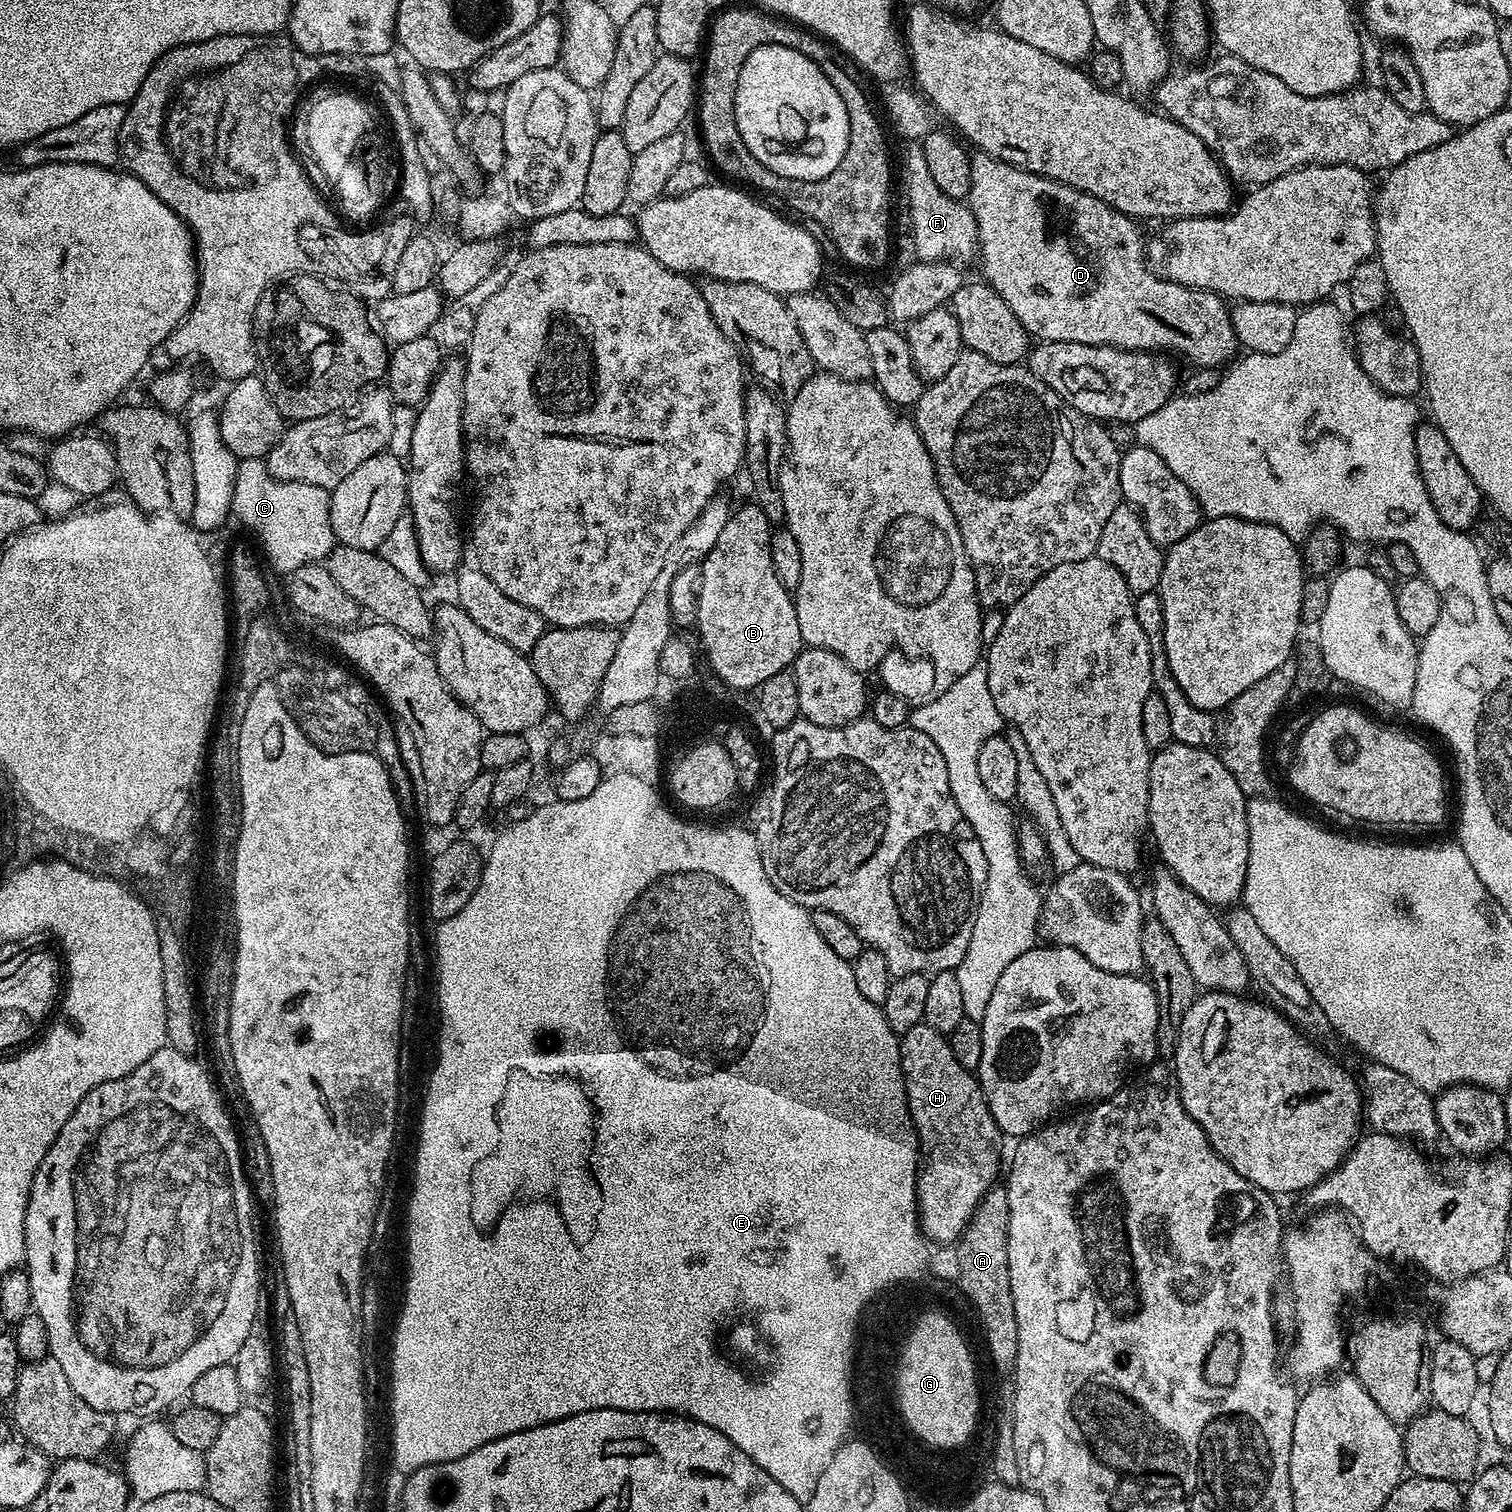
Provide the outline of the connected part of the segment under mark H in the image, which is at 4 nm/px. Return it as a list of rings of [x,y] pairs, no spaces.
[[[923,1022],[903,1032],[900,1065],[908,1112],[920,1140],[922,1159],[916,1174],[920,1230],[929,1241],[951,1245],[959,1241],[978,1202],[997,1183],[996,1175],[1001,1175],[1002,1133],[990,1114],[979,1079],[954,1058],[945,1033]]]

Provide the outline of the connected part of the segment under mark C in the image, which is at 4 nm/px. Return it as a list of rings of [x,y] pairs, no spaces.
[[[262,458],[244,459],[238,461],[231,513],[256,536],[264,550],[262,554],[267,565],[269,562],[282,576],[288,576],[294,570],[300,569],[302,565],[319,563],[327,559],[329,553],[335,548],[336,539],[333,527],[330,526],[330,496],[331,491],[324,487],[274,479]]]

